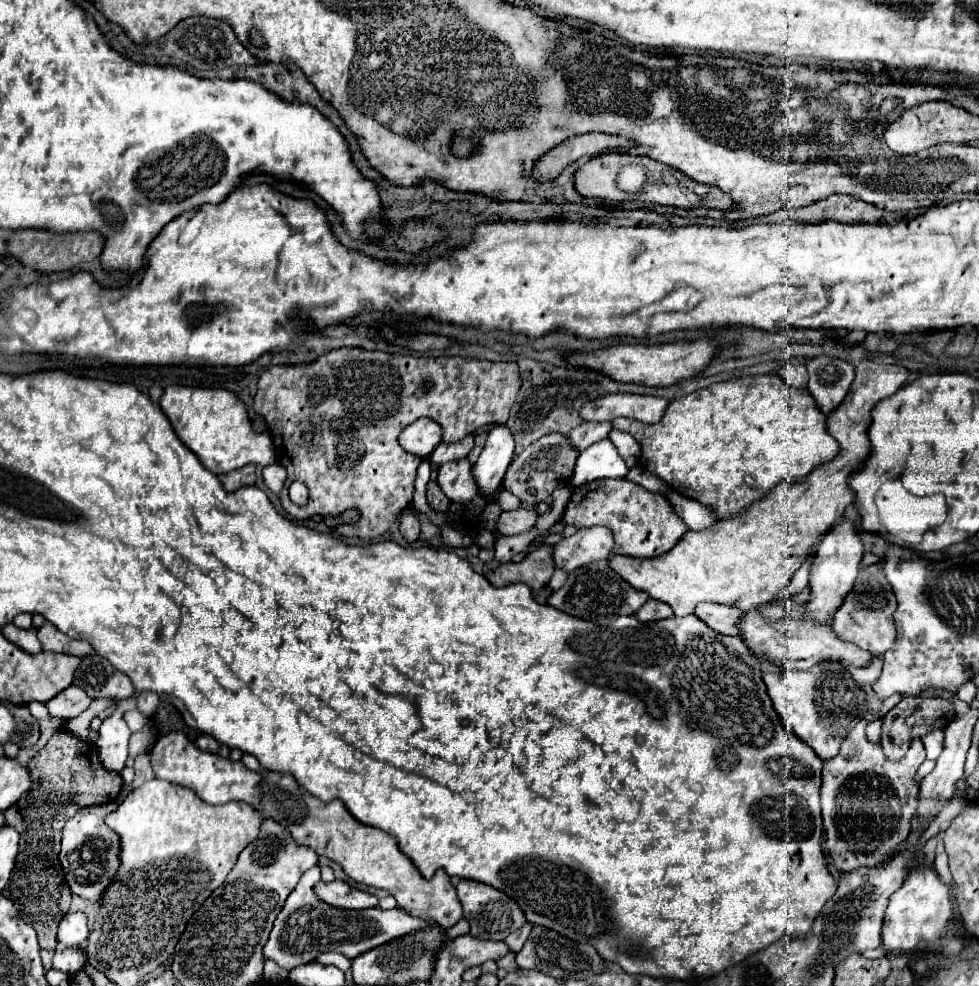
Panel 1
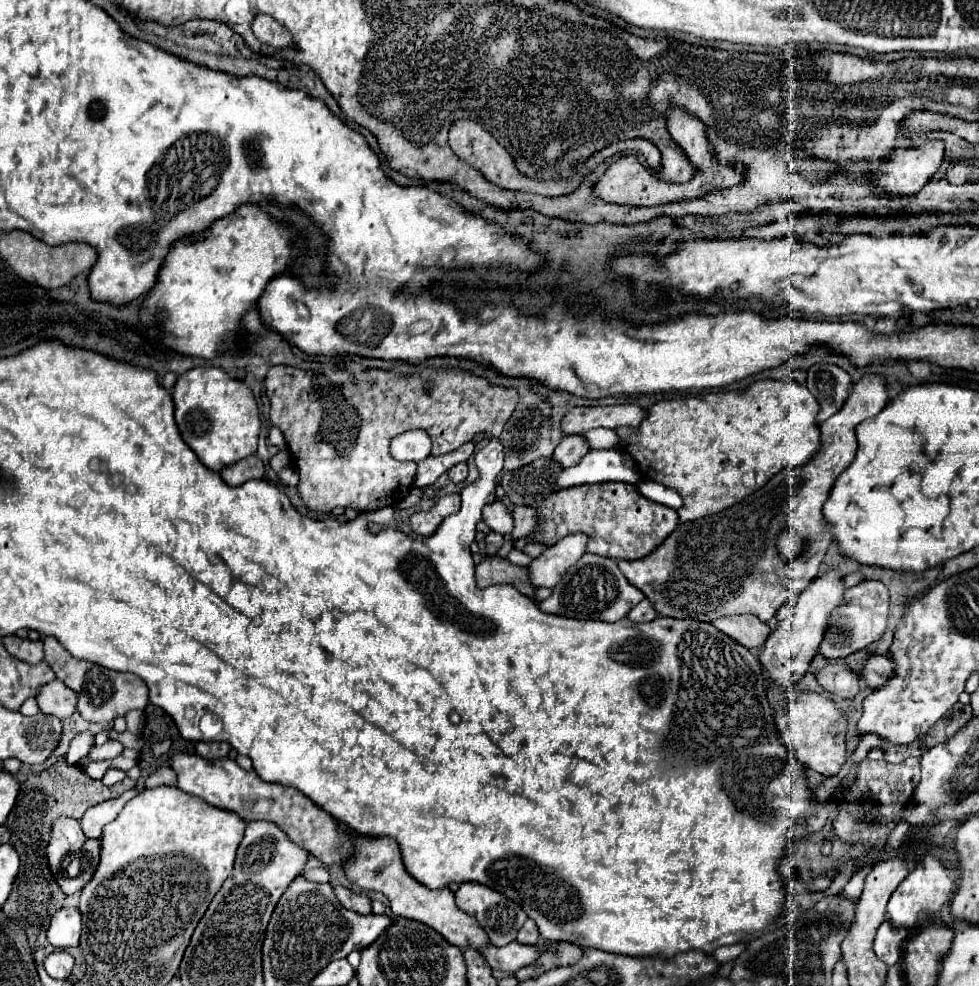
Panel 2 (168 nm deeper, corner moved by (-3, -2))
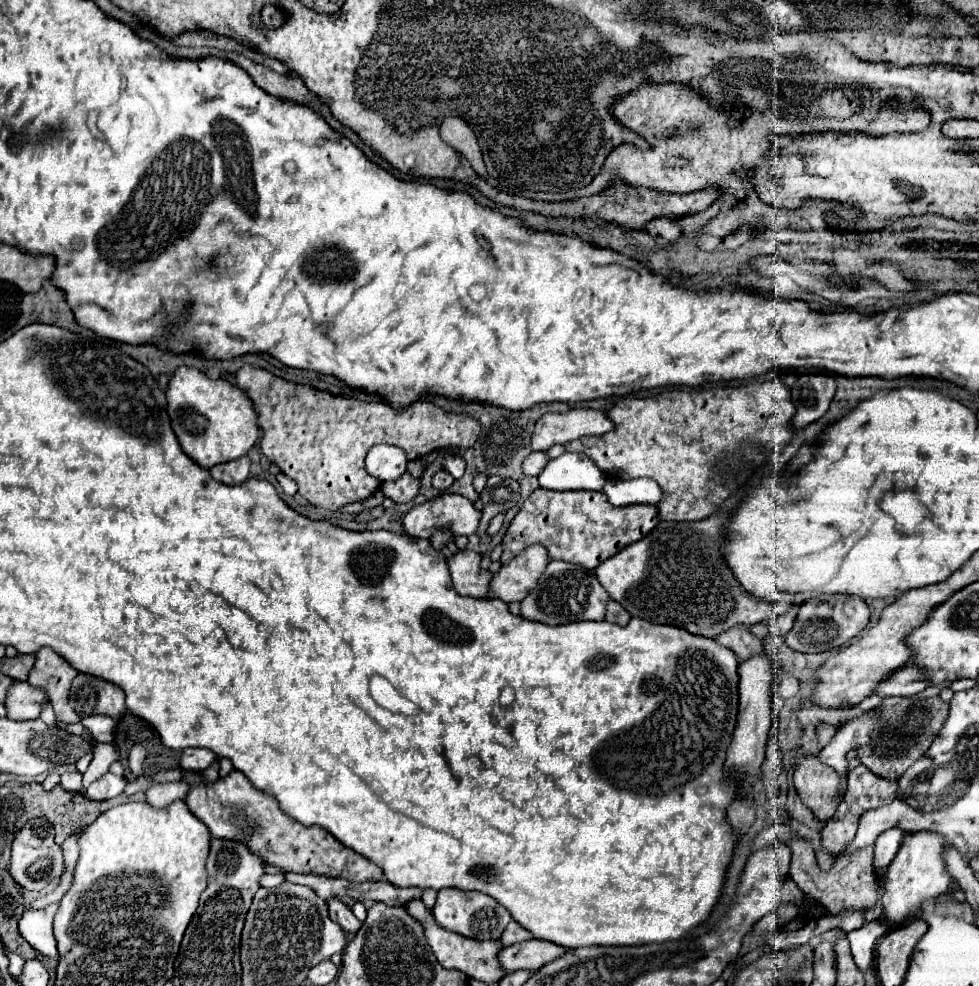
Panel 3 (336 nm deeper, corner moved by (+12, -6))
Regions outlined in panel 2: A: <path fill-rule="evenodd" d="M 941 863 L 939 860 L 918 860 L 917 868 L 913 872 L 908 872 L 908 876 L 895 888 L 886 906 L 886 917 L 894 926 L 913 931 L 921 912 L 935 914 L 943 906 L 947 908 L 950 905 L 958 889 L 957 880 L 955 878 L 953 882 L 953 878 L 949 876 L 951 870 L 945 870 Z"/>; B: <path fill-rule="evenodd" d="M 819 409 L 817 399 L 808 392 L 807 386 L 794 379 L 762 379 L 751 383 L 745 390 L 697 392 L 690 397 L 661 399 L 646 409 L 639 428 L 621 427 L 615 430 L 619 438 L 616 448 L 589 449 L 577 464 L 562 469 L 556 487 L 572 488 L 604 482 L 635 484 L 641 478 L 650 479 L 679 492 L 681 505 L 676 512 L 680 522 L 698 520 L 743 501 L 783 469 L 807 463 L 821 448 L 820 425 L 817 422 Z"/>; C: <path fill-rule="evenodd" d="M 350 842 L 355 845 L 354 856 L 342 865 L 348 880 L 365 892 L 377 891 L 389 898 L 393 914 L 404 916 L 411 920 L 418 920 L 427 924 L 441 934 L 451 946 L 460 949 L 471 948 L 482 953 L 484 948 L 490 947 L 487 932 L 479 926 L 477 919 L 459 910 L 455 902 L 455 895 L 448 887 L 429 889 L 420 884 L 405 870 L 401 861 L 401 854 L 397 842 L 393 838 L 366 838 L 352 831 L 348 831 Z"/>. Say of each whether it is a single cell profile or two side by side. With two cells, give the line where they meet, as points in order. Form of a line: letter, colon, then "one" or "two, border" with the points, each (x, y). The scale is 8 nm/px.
A: one
B: two, border (615, 448), (623, 450), (634, 461), (641, 477)
C: one

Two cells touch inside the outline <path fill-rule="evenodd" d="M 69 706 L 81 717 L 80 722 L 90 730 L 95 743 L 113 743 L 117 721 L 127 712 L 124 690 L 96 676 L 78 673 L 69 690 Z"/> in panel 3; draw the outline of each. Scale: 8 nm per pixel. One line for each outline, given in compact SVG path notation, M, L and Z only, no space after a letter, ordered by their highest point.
M78 673L69 690L69 706L80 717L102 715L117 720L127 712L124 690L96 676Z
M92 715L80 719L82 725L93 734L95 743L113 743L117 721L115 718L102 715Z

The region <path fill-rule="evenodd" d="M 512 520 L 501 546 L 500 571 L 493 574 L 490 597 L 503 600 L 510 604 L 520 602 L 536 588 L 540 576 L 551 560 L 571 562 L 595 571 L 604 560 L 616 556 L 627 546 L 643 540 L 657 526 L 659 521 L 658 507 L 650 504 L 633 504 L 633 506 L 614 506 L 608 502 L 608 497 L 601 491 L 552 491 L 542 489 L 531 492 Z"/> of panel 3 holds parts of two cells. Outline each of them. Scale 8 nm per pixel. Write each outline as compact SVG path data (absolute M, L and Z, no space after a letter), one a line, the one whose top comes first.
M538 487L521 506L501 542L502 565L528 546L542 544L548 549L551 560L571 562L595 571L604 560L643 540L659 521L657 506L614 506L601 491L552 491Z
M542 544L525 548L500 571L493 574L490 597L510 604L520 602L536 588L540 576L550 564L548 549Z

